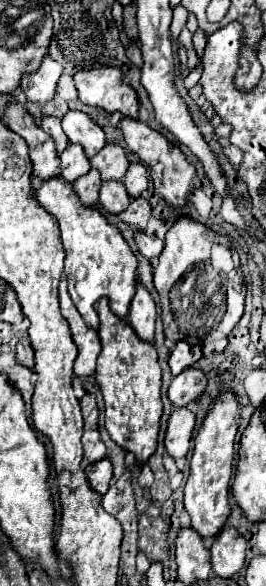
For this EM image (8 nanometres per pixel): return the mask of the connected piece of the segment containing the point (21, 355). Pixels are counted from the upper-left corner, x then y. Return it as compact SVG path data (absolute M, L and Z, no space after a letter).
M24 334L24 338L20 338L20 342L16 344L16 360L24 366L28 366L30 370L34 368L34 350L30 346L30 340L28 336Z

